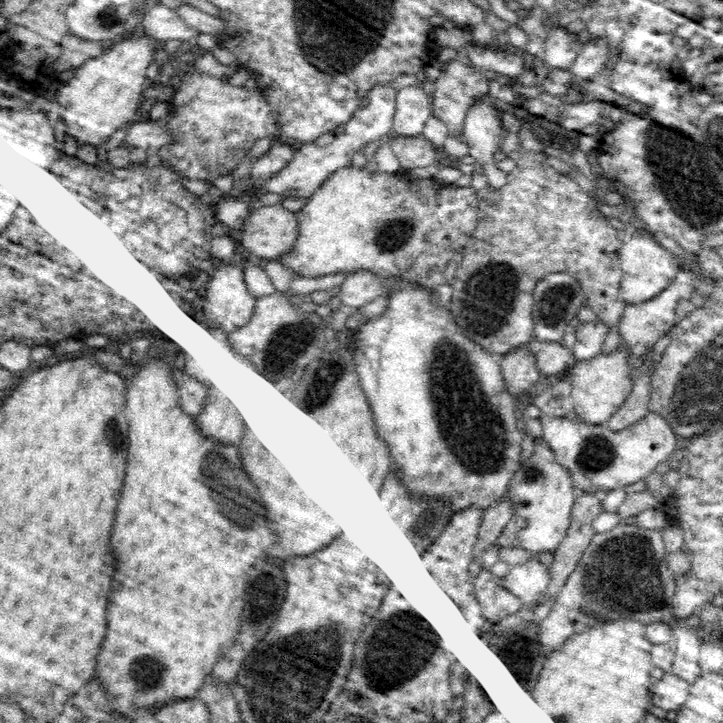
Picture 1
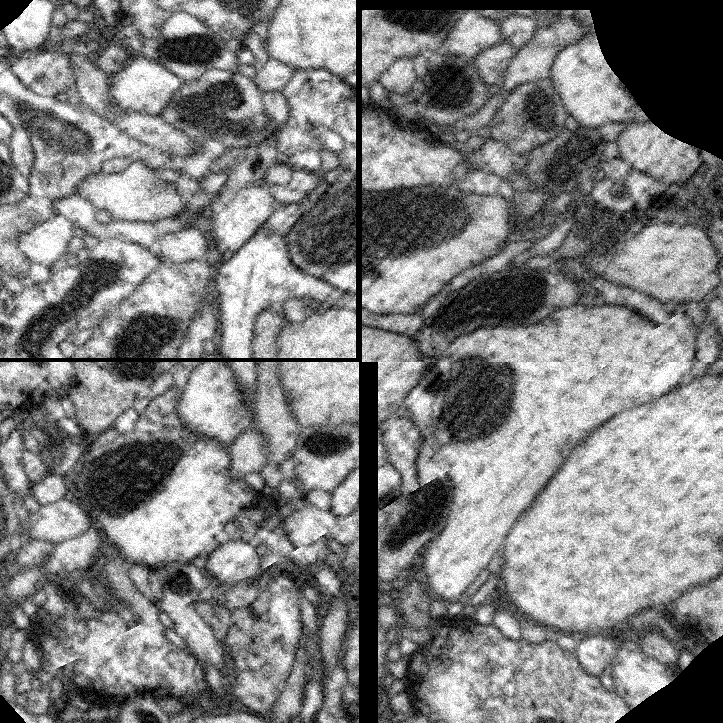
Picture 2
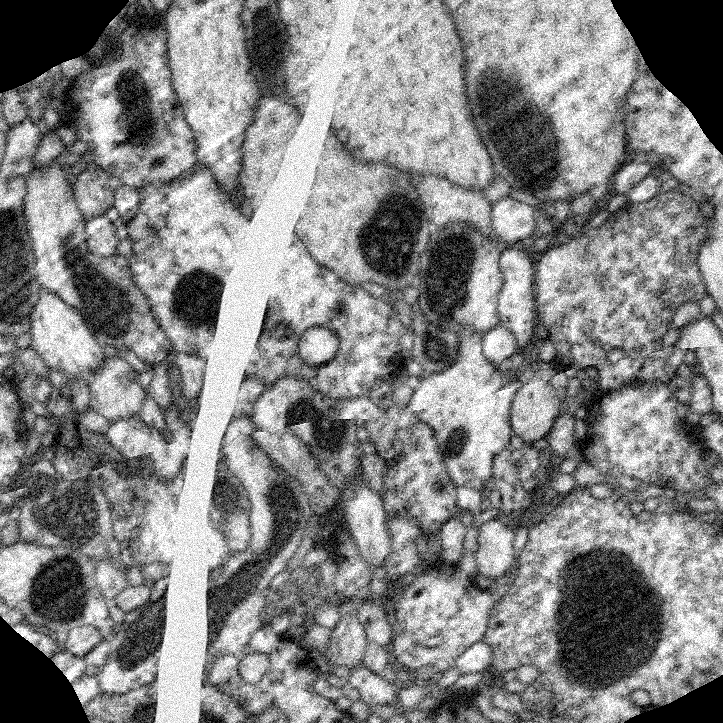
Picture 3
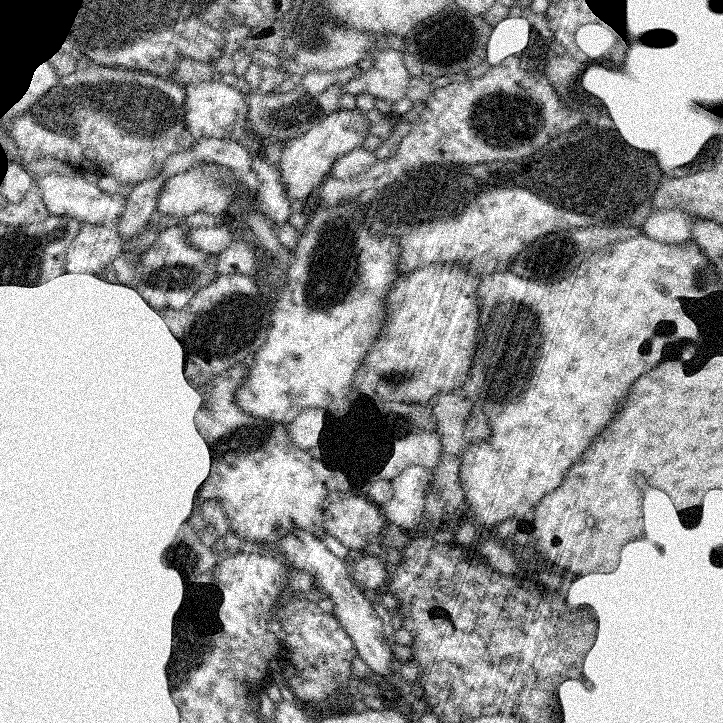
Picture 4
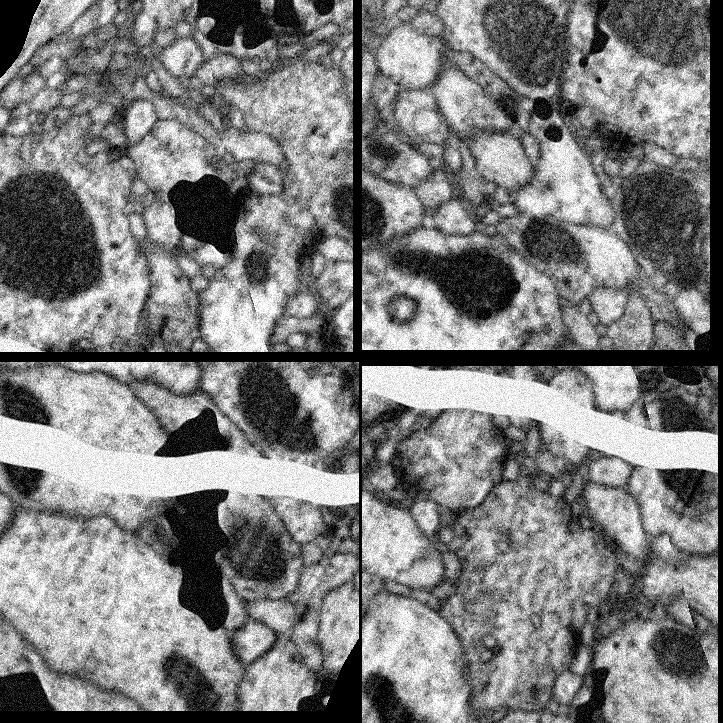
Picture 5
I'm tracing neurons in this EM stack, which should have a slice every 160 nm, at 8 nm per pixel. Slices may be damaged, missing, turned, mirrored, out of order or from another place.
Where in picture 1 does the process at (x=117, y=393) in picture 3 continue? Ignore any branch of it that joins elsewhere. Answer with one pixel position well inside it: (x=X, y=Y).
(x=601, y=384)

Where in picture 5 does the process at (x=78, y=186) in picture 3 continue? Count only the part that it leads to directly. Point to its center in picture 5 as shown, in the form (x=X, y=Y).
(x=633, y=332)

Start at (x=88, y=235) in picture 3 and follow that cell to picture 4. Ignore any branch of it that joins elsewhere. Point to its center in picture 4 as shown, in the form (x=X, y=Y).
(x=387, y=79)

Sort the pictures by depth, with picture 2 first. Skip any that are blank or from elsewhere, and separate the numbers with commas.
2, 4, 1, 5, 3

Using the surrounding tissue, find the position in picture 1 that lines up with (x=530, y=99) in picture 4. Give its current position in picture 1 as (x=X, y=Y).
(x=398, y=678)

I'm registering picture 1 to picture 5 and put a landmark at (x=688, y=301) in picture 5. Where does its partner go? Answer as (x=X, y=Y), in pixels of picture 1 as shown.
(x=545, y=648)

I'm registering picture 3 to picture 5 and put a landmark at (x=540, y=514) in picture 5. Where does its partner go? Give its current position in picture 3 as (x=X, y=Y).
(x=577, y=356)

